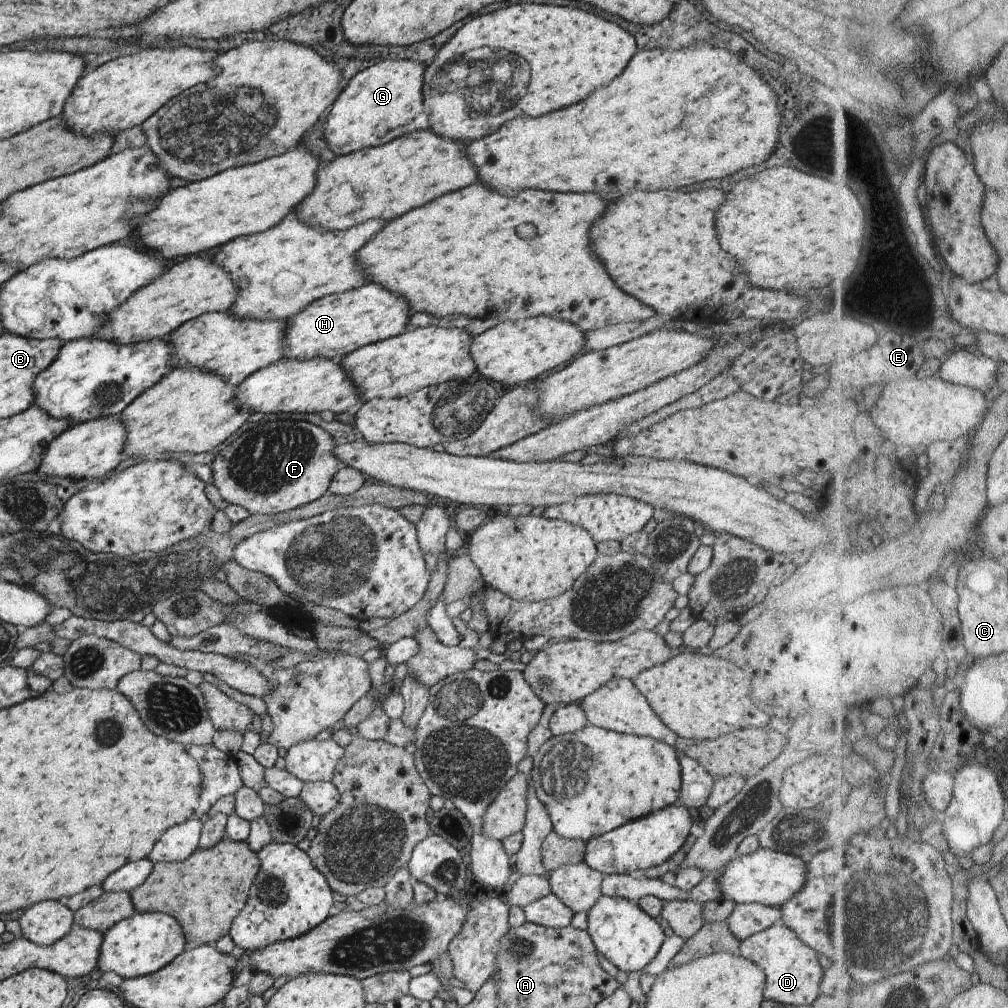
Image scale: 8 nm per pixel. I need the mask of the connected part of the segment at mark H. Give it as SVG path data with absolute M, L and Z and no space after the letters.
M365 282L357 288L315 299L300 313L285 319L282 356L287 360L338 361L355 349L401 334L408 324L409 314L404 299L373 283Z

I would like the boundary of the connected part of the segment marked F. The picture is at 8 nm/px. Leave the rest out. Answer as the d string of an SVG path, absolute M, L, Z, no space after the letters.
M285 420L285 422L261 424L245 430L215 456L211 462L213 484L218 488L225 503L240 506L249 515L263 516L291 510L318 499L327 491L333 474L339 468L337 460L333 458L333 448L335 448L333 438L325 430L319 430L317 426L307 424L306 421Z

